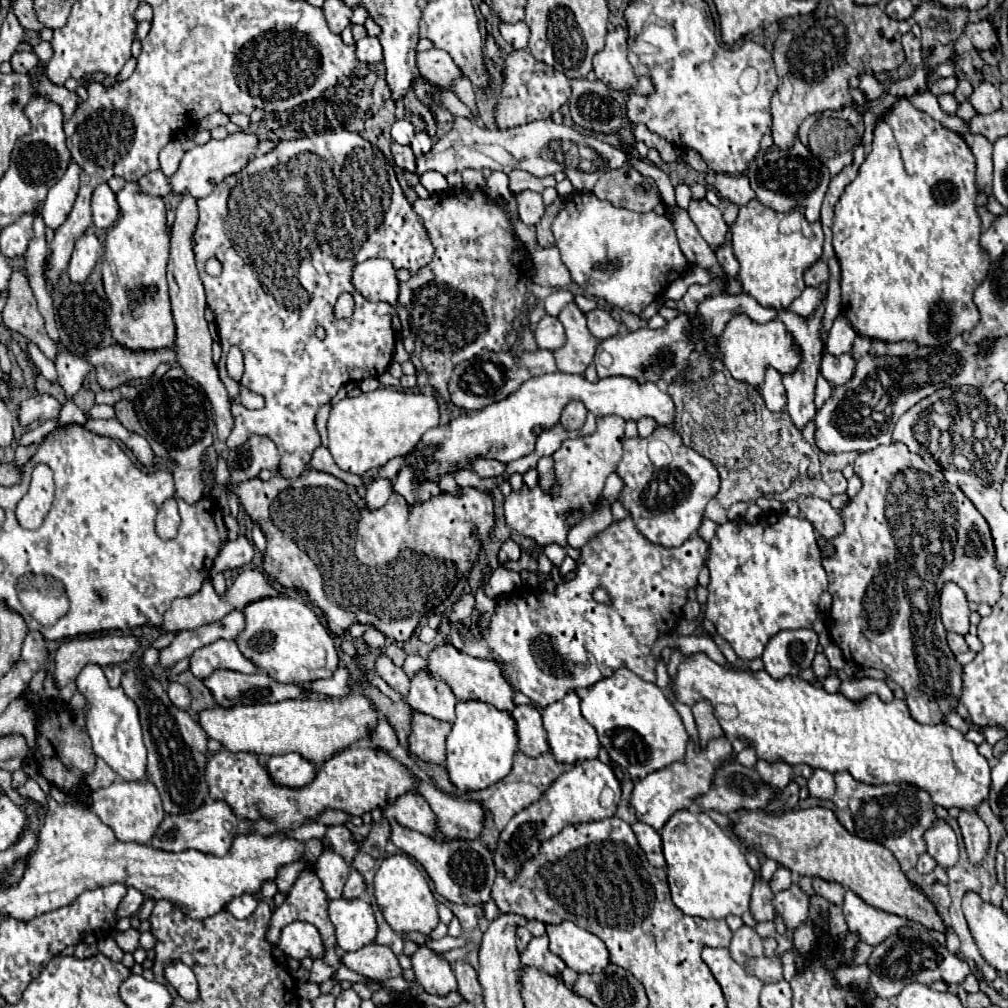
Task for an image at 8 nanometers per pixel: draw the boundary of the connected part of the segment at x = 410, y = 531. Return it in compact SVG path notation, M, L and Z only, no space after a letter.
M307 469L307 471L303 471L295 479L289 479L289 477L283 477L283 475L273 475L273 479L269 479L269 481L261 481L257 477L255 479L249 479L249 481L239 483L235 487L235 493L237 493L243 509L247 511L247 515L253 519L253 523L267 537L267 549L265 549L265 555L263 555L263 571L271 579L275 579L279 585L283 585L285 589L293 589L293 591L299 591L299 593L307 595L307 599L311 601L311 605L317 607L325 615L327 629L333 635L343 635L353 623L365 623L365 625L377 627L385 637L389 637L393 641L409 641L411 635L413 635L413 631L415 631L415 627L419 625L419 621L431 609L435 609L437 605L441 605L449 597L449 593L455 589L457 581L461 577L467 577L467 573L477 565L479 551L483 547L483 541L489 539L489 535L491 535L493 527L495 527L493 497L491 497L491 493L485 493L485 491L475 489L475 487L459 487L459 495L441 493L437 497L431 497L425 503L415 503L415 505L409 505L399 493L393 491L393 495L389 497L389 501L385 503L385 507L381 507L377 511L369 511L365 499L357 493L357 489L353 485L347 485L347 483L343 483L341 479L337 479L337 477L329 475L329 473Z

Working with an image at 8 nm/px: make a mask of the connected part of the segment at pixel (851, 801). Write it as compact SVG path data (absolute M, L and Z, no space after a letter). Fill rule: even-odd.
M847 771L835 773L835 783L837 783L837 793L833 797L833 803L839 823L849 833L861 839L881 843L887 849L891 849L905 873L915 869L917 859L925 853L923 835L937 821L935 803L929 799L929 793L921 791L919 787L913 787L911 783L901 783L901 785L889 783L881 787L857 783Z

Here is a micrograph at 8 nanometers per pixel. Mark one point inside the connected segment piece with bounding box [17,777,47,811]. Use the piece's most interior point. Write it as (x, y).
(31, 789)

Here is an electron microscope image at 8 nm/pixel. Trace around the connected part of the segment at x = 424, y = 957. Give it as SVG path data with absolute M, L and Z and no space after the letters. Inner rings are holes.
M425 945L419 947L411 959L413 959L415 979L429 995L445 997L457 991L457 981L449 963L439 955L435 955L429 947Z

